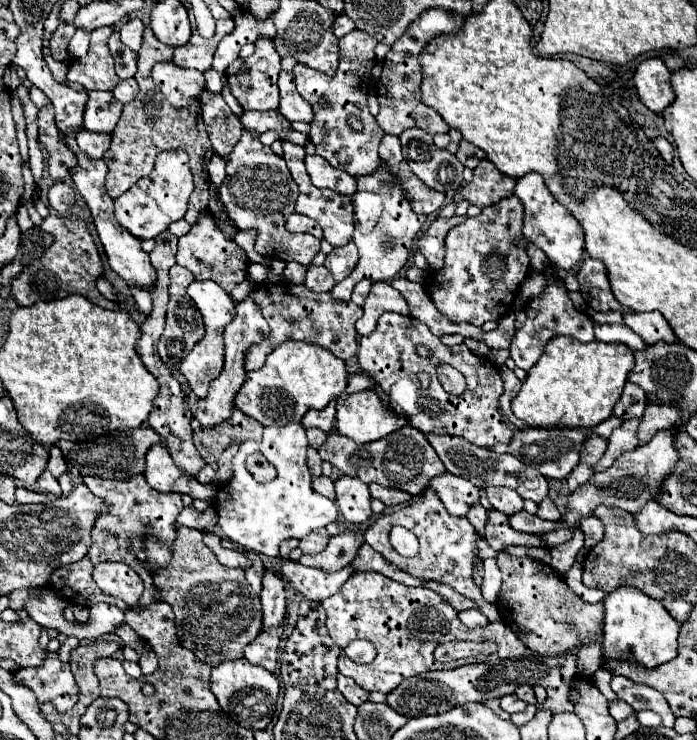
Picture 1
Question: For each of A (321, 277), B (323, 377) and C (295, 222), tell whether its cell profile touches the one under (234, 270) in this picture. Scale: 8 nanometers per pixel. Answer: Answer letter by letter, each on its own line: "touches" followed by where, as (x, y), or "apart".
A: apart
B: apart
C: apart

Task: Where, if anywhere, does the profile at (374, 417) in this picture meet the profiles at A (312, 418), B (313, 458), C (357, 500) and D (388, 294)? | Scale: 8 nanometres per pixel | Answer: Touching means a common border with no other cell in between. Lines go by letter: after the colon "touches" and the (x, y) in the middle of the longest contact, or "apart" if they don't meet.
A: touches (335, 414)
B: apart
C: apart
D: apart

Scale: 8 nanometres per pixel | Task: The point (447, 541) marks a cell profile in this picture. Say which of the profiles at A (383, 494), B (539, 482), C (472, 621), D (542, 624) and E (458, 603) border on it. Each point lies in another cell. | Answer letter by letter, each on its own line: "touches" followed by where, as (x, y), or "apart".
A: touches (400, 504)
B: apart
C: touches (483, 614)
D: touches (498, 611)
E: touches (454, 589)

